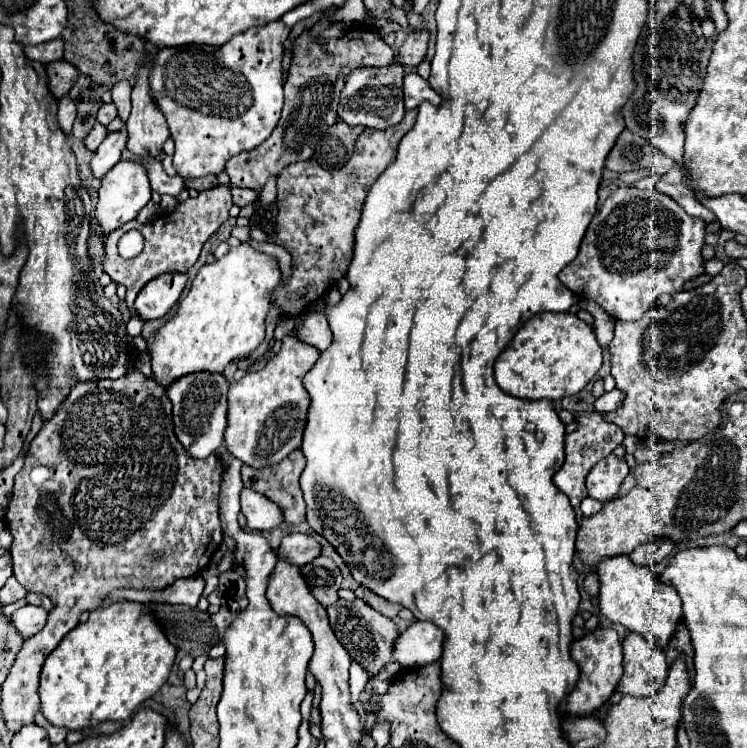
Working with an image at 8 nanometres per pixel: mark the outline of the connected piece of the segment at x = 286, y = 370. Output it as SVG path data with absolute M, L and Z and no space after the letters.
M291 334L283 338L281 350L261 370L249 372L245 378L229 386L225 446L231 456L247 466L265 468L281 462L289 452L301 446L309 408L309 396L301 380L317 358L317 348L299 342L297 336Z

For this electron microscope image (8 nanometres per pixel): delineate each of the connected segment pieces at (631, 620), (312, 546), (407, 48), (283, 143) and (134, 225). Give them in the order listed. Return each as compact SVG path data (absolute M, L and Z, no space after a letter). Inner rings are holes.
M615 556L615 558L605 558L597 566L601 590L599 590L599 612L615 624L625 626L629 632L637 632L645 636L657 650L665 650L669 646L671 636L677 632L677 624L681 622L681 598L677 596L677 590L669 584L663 584L649 568L645 566L635 566L629 556Z
M289 534L281 540L277 556L293 566L305 566L321 554L319 544L309 534Z
M423 28L423 30L415 30L411 32L403 46L401 46L401 54L397 58L399 64L403 66L419 66L423 62L423 58L427 56L427 46L429 46L429 30Z
M365 28L347 30L341 38L327 42L327 52L303 32L297 38L295 56L289 68L289 76L285 80L285 104L281 118L273 130L273 134L261 142L257 148L249 152L241 152L233 156L227 164L227 174L233 186L245 186L253 190L261 190L267 178L277 176L285 166L297 160L309 160L315 150L315 142L323 132L337 122L339 94L345 84L345 76L353 68L361 66L387 66L393 62L393 50L379 38L377 32L369 32Z
M215 186L215 188L199 192L197 198L189 198L187 202L181 202L175 212L161 214L159 220L153 220L149 224L139 224L137 220L131 220L129 224L121 226L117 232L111 232L107 236L103 272L107 272L113 282L123 284L127 288L125 302L133 314L135 314L135 308L133 308L135 296L147 284L147 280L153 280L167 272L187 272L197 262L203 244L229 218L231 206L233 206L233 202L231 202L229 186ZM129 230L139 230L145 238L143 252L133 260L125 260L117 254L117 242Z

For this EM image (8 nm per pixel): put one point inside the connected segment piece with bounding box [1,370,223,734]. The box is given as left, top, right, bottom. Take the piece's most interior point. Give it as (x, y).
(115, 487)

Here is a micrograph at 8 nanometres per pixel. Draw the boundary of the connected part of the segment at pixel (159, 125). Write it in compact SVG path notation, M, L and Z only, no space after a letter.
M147 54L147 60L145 64L139 68L139 74L137 74L137 82L133 86L133 92L131 92L131 102L133 102L133 110L131 110L131 116L127 120L127 148L137 154L137 156L157 156L161 150L163 150L163 144L165 140L169 138L169 128L167 128L167 122L165 122L165 116L159 112L159 108L155 106L155 102L151 100L151 94L149 94L149 62L151 62L151 54Z

